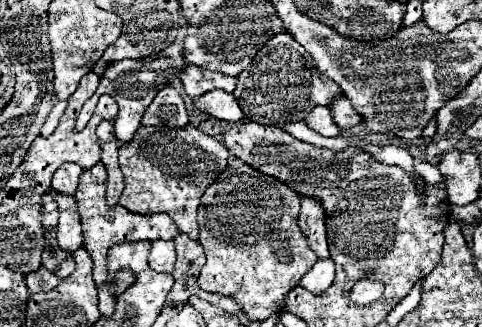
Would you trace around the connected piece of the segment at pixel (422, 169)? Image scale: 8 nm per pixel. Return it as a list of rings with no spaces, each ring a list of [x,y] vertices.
[[[415,159],[415,171],[429,183],[439,183],[443,181],[443,175],[439,173],[439,169],[435,165],[427,165],[427,161],[421,161],[421,159]]]

